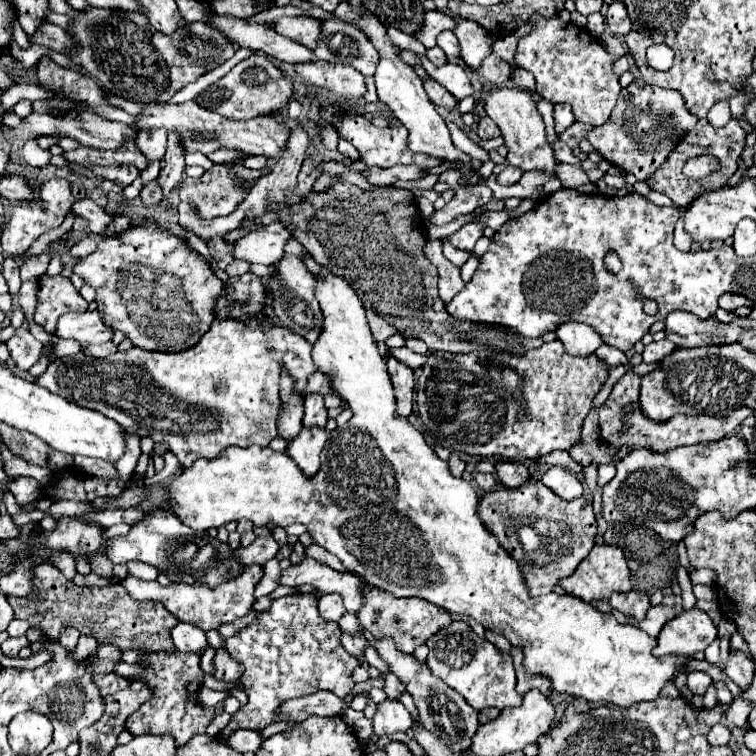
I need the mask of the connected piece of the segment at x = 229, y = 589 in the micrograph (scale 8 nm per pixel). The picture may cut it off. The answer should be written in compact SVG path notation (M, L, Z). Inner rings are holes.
M246 566L244 574L238 576L236 580L224 582L220 584L216 590L208 588L204 582L196 582L196 584L170 584L170 586L160 586L158 582L146 582L140 580L136 576L126 576L122 580L118 580L120 586L126 588L126 592L134 598L134 600L158 600L162 602L176 618L180 618L182 622L194 624L200 630L208 632L208 630L218 630L222 624L226 622L234 622L240 620L242 616L246 616L252 610L254 604L254 586L256 582L262 578L262 566Z

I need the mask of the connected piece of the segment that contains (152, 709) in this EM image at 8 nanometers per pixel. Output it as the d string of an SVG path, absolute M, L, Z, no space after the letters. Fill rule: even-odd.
M150 652L144 658L144 682L154 690L154 698L142 704L128 720L126 730L134 736L138 734L168 734L176 740L176 746L184 746L194 734L206 732L206 726L214 718L214 710L202 710L196 692L202 686L204 672L200 670L200 656L190 652Z

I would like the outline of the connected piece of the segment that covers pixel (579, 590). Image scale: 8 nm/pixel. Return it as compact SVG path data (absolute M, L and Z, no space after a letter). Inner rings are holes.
M602 544L602 546L594 546L590 550L590 554L580 562L580 566L574 570L572 576L568 578L562 578L562 582L558 582L568 594L572 596L580 596L584 598L586 602L592 602L592 600L610 600L610 596L614 592L630 592L632 586L630 586L630 570L626 566L626 558L624 558L624 552L616 546L608 546L608 544Z

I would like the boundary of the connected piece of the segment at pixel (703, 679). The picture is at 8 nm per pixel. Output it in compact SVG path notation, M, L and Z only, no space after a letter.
M690 672L688 674L688 688L694 692L694 694L700 694L704 696L706 688L712 684L712 678L706 674L706 672Z

